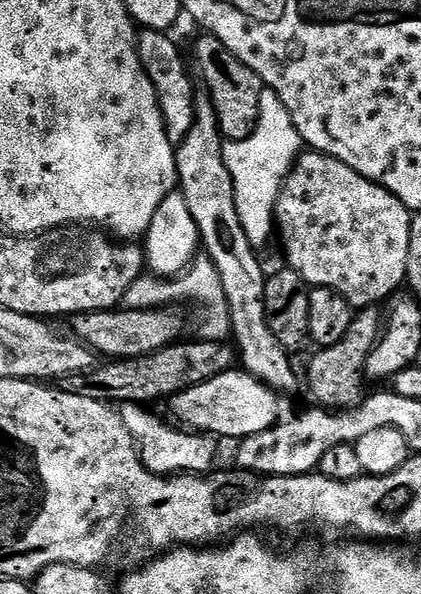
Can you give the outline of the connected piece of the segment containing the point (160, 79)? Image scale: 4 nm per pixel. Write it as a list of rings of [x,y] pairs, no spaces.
[[[144,29],[139,34],[136,42],[136,50],[142,59],[142,67],[150,79],[150,83],[156,88],[156,98],[162,111],[162,119],[166,127],[166,135],[172,146],[177,147],[186,139],[187,132],[194,125],[195,99],[197,86],[192,86],[192,77],[184,66],[184,57],[180,49],[168,38],[167,32],[159,29]]]

